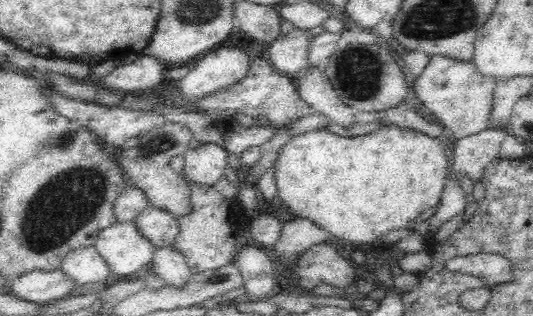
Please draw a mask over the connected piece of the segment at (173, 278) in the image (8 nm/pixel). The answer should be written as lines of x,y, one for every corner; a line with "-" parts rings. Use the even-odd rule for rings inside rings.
172,245
155,248
151,262
150,270
168,286
182,288
192,274
184,254
175,250

